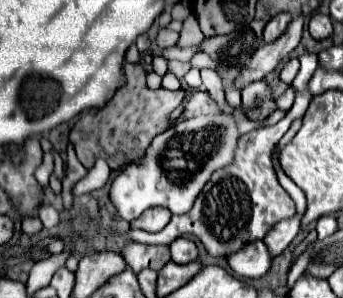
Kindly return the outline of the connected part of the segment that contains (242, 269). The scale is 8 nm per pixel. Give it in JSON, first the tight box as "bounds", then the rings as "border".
{"bounds":[227,242,271,278],"border":[[[249,242],[237,250],[237,254],[229,254],[227,258],[231,270],[243,278],[261,278],[271,268],[271,256],[263,242]]]}

